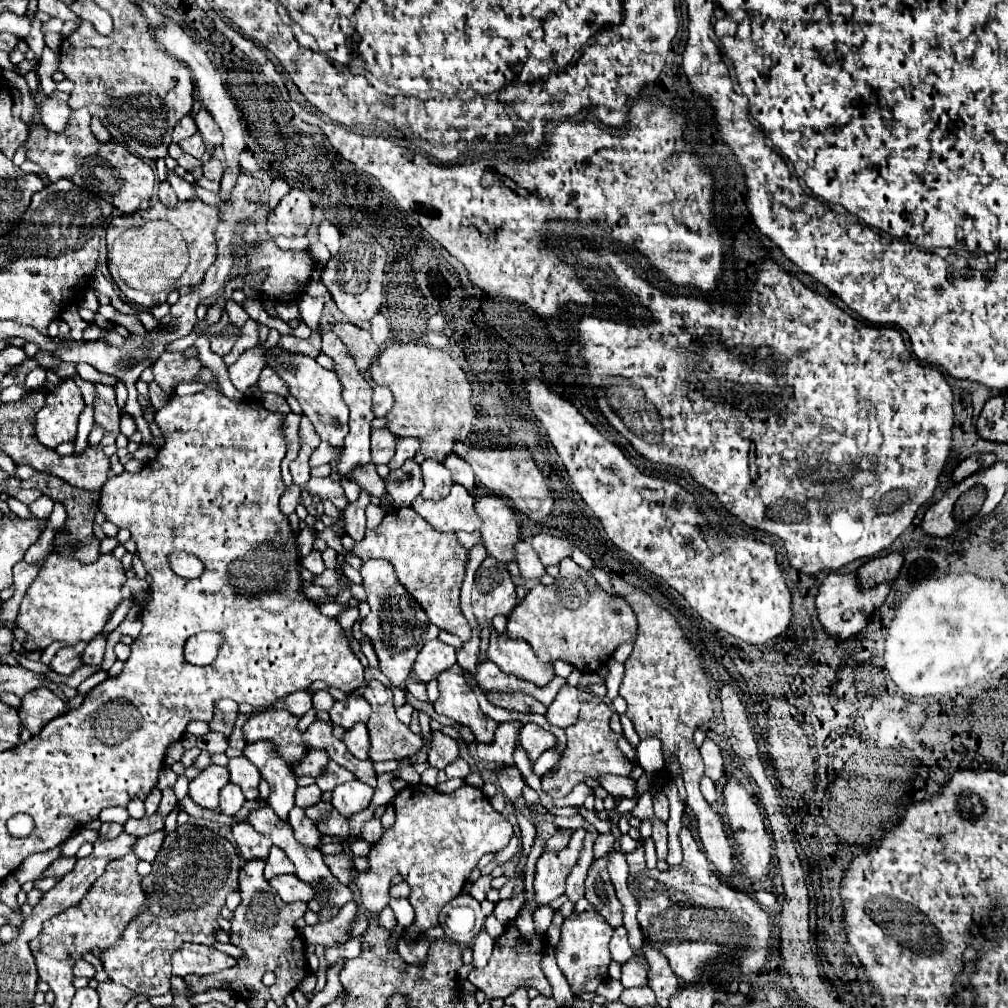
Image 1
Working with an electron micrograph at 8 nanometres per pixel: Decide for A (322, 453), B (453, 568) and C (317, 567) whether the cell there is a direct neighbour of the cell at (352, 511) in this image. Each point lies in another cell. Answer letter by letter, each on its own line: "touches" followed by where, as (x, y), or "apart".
A: apart
B: touches (363, 537)
C: apart

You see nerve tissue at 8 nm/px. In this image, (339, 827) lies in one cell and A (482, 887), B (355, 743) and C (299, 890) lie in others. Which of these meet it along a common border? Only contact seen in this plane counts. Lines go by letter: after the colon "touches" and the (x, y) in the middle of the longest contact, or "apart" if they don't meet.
A: apart
B: apart
C: apart

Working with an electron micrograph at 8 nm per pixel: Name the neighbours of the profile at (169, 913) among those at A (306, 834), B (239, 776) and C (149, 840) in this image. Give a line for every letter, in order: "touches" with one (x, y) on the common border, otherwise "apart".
A: apart
B: apart
C: touches (160, 848)

